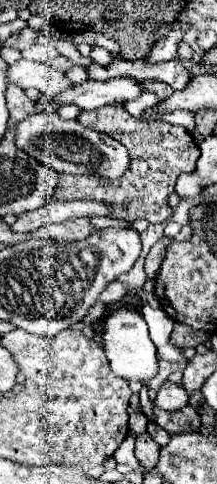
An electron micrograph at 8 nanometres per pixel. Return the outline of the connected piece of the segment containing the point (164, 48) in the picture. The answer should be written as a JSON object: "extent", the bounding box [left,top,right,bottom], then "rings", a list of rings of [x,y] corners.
{"extent":[145,20,189,62],"rings":[[[175,20],[167,32],[167,36],[163,36],[161,40],[157,40],[157,44],[153,46],[151,54],[145,58],[145,62],[167,62],[177,58],[177,46],[183,42],[183,36],[187,34],[189,24],[183,20]]]}

